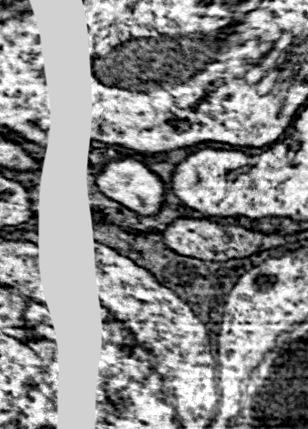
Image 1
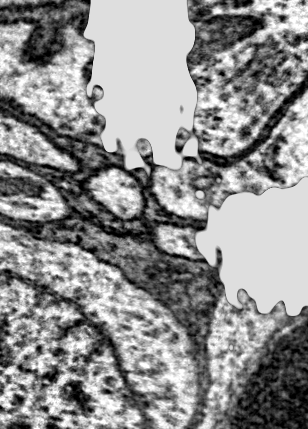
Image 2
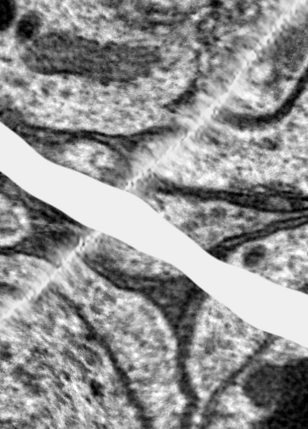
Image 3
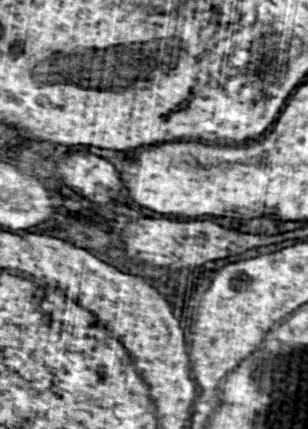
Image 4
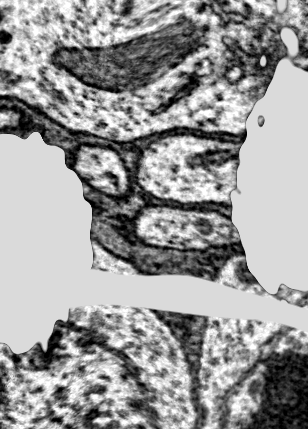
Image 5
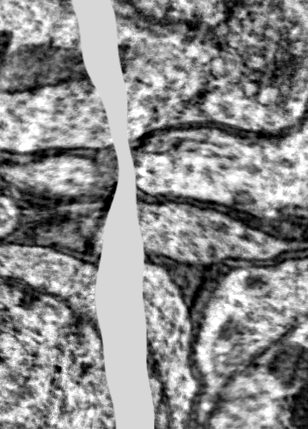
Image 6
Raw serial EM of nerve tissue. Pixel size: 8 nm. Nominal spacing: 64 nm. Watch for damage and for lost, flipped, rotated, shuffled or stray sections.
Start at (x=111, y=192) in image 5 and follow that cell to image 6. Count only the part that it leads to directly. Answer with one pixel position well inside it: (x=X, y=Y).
(x=57, y=177)

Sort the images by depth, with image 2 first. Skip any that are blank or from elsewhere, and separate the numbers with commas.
2, 1, 5, 4, 3, 6

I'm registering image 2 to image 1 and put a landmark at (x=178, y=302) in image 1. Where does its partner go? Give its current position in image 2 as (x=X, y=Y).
(x=158, y=303)

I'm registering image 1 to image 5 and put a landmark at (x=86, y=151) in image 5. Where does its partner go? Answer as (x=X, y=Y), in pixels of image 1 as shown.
(x=103, y=164)

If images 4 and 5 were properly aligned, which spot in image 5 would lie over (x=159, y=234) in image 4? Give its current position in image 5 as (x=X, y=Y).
(x=161, y=220)

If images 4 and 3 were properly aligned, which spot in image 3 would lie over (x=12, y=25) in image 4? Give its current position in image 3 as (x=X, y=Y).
(x=20, y=6)

